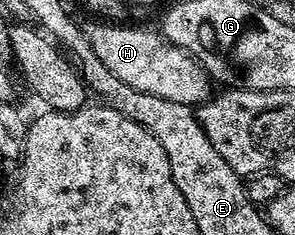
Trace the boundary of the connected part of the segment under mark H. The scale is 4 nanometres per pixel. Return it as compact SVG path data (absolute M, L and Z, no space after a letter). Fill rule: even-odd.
M93 23L97 25L88 26L87 34L91 47L95 55L99 55L99 60L103 62L103 67L111 71L111 75L123 79L127 87L135 87L135 91L147 91L147 95L159 95L162 99L171 99L175 103L183 103L200 107L209 100L211 90L209 90L210 74L205 72L204 67L194 59L187 51L171 44L160 32L149 29L128 29L130 26L125 23Z

